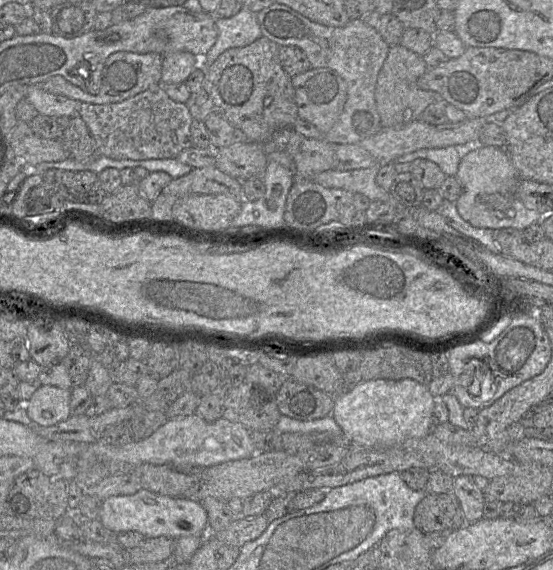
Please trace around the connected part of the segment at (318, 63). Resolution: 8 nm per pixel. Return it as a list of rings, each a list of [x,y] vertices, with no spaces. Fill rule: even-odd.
[[[273,3],[256,15],[262,36],[279,46],[300,48],[306,54],[311,68],[332,69],[345,81],[347,99],[344,109],[330,131],[323,135],[326,141],[333,144],[358,144],[382,129],[376,108],[375,88],[390,45],[383,40],[377,29],[362,19],[351,19],[343,27],[321,25],[280,3]]]

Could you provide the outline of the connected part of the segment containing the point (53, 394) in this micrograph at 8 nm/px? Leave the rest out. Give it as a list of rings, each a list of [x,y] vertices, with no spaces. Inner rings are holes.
[[[41,385],[31,396],[24,402],[29,418],[41,426],[52,426],[71,416],[70,409],[71,389],[64,389],[52,385]]]

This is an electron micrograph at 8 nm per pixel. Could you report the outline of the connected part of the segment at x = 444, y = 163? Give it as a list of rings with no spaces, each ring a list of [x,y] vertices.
[[[456,146],[419,149],[397,158],[393,163],[411,163],[416,159],[426,159],[437,164],[446,176],[456,176],[465,149]]]

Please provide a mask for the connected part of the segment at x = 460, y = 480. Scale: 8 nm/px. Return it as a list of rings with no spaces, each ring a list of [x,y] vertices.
[[[472,476],[455,477],[453,493],[461,505],[466,523],[471,524],[483,518],[486,496]]]

